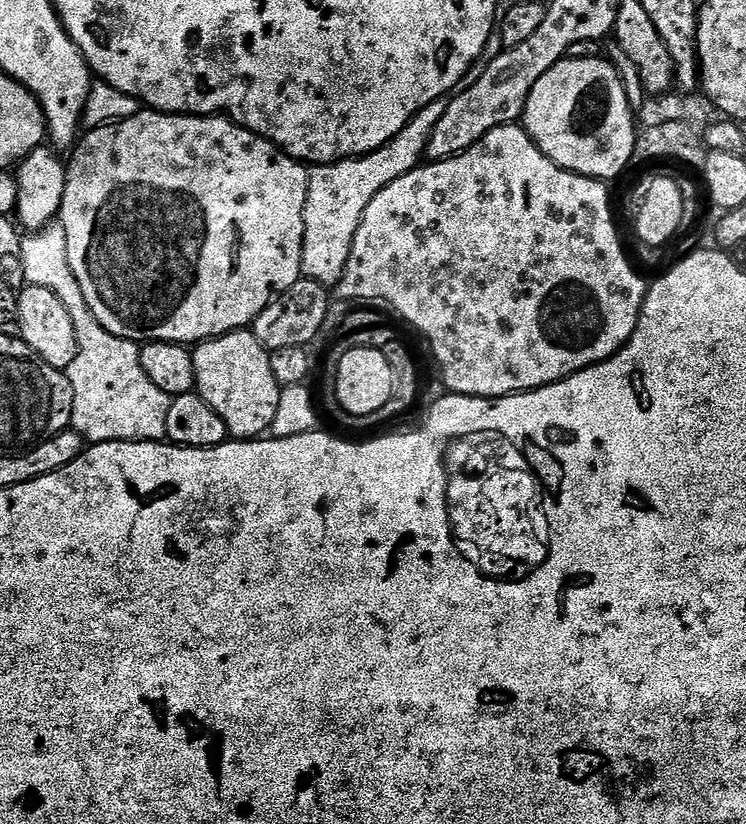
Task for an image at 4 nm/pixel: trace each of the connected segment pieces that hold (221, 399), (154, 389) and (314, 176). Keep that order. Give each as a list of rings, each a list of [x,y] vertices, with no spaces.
[[[250,330],[227,332],[224,336],[216,336],[195,345],[192,361],[196,371],[195,391],[226,422],[229,437],[237,440],[255,440],[263,437],[271,429],[274,413],[278,411],[280,384],[274,378],[274,370],[270,370],[270,353],[258,342],[258,338]]]
[[[53,222],[41,232],[33,232],[22,239],[22,270],[25,281],[33,288],[50,290],[70,310],[70,318],[74,322],[78,350],[74,362],[66,369],[68,381],[74,390],[74,410],[71,427],[92,444],[114,442],[115,440],[154,440],[163,441],[166,437],[166,414],[172,405],[172,397],[168,396],[150,378],[146,378],[146,370],[142,370],[140,361],[141,345],[134,340],[123,340],[110,334],[94,318],[90,306],[86,306],[86,298],[82,298],[82,290],[78,286],[78,278],[74,278],[74,270],[70,270],[70,254],[66,250],[66,230],[59,222]]]
[[[443,96],[426,106],[386,147],[355,160],[338,160],[334,164],[317,164],[308,173],[308,193],[304,207],[304,245],[301,273],[307,279],[325,286],[339,285],[350,258],[354,234],[366,214],[366,206],[390,182],[419,168],[425,159],[430,134],[446,114],[449,97]]]

